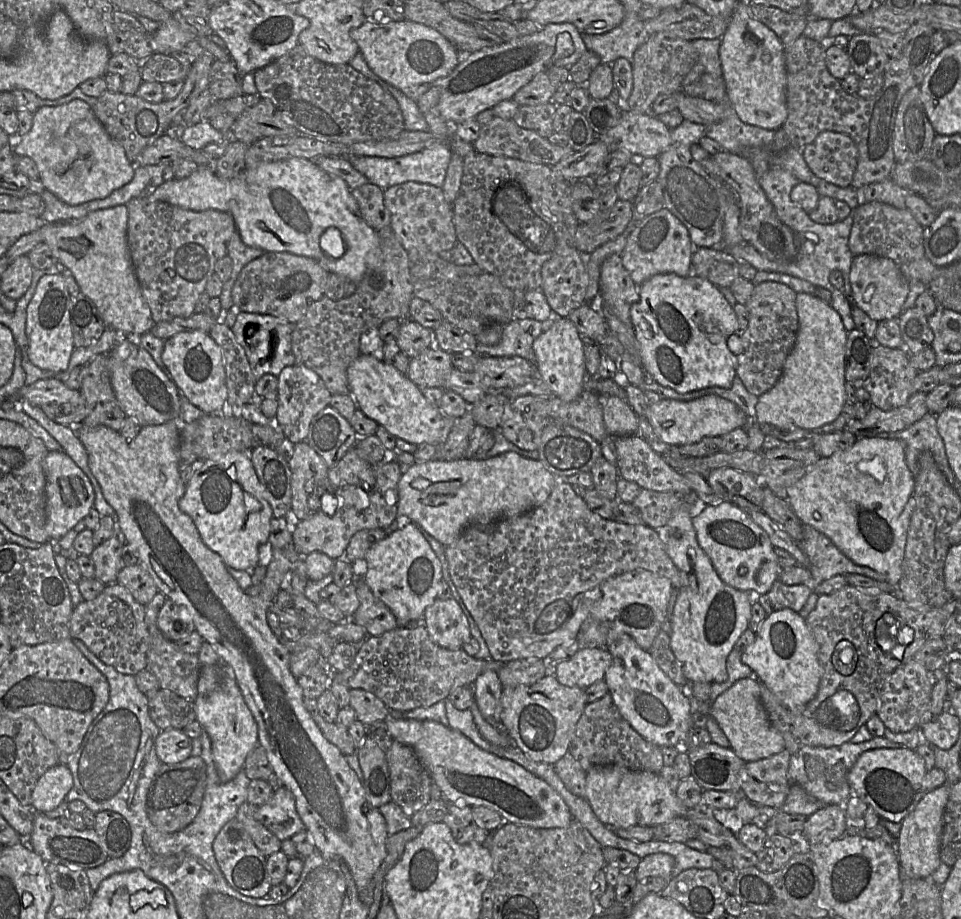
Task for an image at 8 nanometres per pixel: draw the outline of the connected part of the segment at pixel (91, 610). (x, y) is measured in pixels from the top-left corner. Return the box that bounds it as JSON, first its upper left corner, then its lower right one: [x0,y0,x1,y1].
[70,582,149,676]

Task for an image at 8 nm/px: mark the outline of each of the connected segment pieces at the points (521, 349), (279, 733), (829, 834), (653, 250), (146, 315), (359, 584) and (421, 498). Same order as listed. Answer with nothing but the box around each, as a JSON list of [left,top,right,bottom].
[[477,318,542,365],[76,421,389,893],[802,805,847,844],[620,207,694,287],[40,205,156,337],[352,577,399,636],[397,452,557,547]]

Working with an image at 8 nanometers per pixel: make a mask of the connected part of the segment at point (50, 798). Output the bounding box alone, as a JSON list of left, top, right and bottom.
[31,763,73,813]

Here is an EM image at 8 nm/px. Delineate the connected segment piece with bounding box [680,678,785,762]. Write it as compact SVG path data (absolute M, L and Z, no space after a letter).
M740 679L714 702L702 702L691 696L691 685L680 687L690 700L691 714L713 718L730 743L730 749L744 762L771 757L785 749L782 735L772 726L760 699L760 681Z

